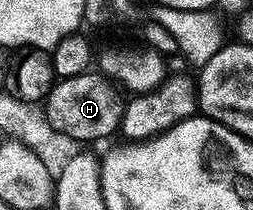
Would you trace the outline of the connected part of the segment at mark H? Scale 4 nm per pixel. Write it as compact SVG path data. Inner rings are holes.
M88 73L59 79L48 93L42 110L49 125L57 133L65 133L83 145L91 145L94 139L107 139L119 131L119 122L123 120L124 100L119 100L116 86L99 73Z

